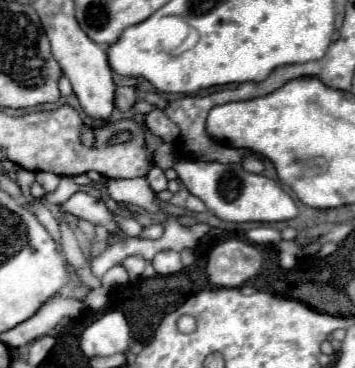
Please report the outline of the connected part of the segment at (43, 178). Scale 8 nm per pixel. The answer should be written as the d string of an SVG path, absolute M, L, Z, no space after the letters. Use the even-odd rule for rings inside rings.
M37 171L35 173L35 181L45 189L45 193L53 193L57 189L57 175L49 173L49 171Z

